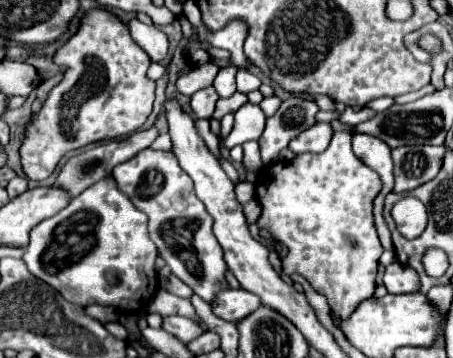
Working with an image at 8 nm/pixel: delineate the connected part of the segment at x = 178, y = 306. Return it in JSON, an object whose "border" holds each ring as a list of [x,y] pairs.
{"border":[[[158,290],[154,294],[154,298],[148,302],[148,312],[158,312],[160,316],[170,316],[170,314],[180,314],[180,316],[186,316],[186,318],[192,318],[200,324],[200,328],[204,332],[208,332],[208,326],[200,320],[200,316],[194,312],[194,306],[190,304],[190,300],[186,298],[180,298],[180,296],[174,296],[166,290]]]}

